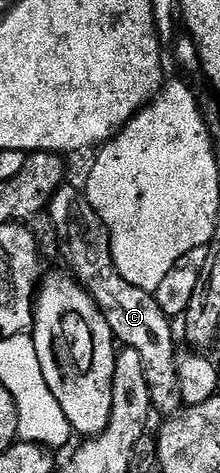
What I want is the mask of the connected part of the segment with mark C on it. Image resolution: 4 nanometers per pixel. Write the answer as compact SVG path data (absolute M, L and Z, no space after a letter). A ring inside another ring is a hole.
M71 183L61 185L48 205L46 217L56 228L56 241L60 244L65 263L72 268L69 269L71 276L96 300L102 315L106 315L106 323L110 323L113 338L123 348L133 349L142 355L149 382L175 382L178 377L178 352L176 341L172 338L173 322L160 310L153 294L142 291L142 287L134 287L134 283L126 283L126 279L118 275L108 234L87 196L81 190L79 193Z

